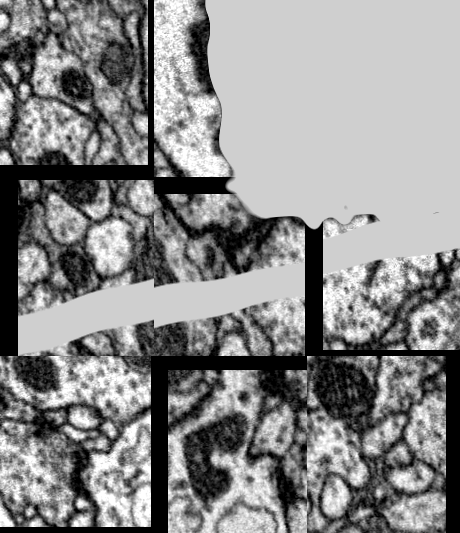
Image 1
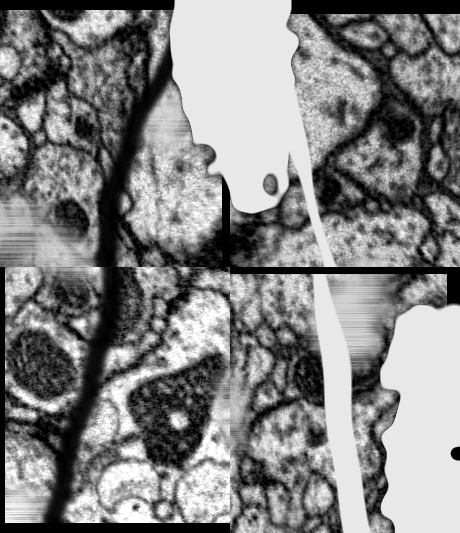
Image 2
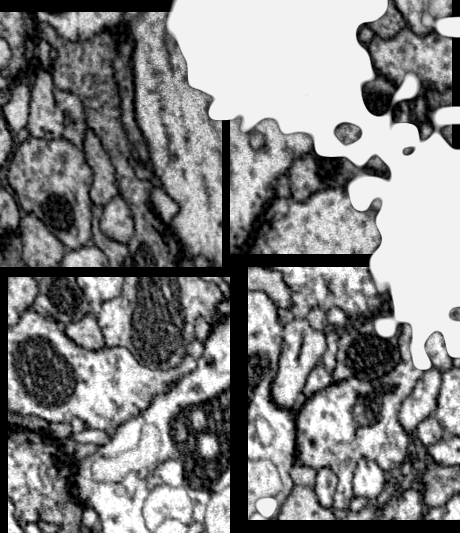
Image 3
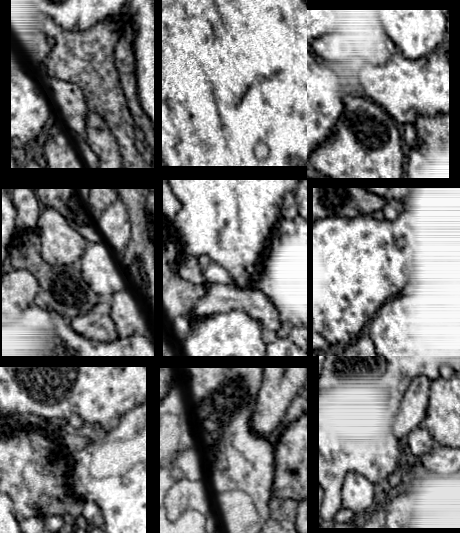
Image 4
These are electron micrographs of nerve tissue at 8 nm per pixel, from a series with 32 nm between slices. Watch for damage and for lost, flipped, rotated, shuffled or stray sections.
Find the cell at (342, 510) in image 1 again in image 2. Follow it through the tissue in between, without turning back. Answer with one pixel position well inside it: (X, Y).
(319, 497)

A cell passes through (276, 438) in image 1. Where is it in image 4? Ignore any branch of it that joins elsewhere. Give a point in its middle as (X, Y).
(285, 374)

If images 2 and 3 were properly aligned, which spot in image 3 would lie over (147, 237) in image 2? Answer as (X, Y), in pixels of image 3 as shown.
(196, 241)

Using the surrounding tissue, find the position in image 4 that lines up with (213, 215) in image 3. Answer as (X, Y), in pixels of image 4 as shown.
(219, 212)

